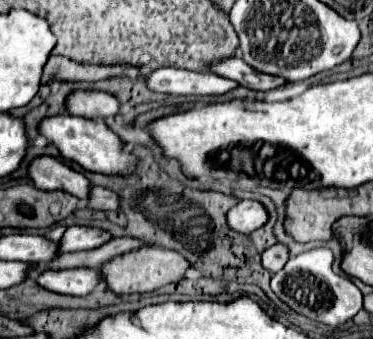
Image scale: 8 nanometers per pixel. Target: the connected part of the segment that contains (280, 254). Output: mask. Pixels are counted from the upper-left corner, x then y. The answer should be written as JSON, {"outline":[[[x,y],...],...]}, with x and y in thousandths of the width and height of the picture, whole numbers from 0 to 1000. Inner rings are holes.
{"outline":[[[735,720],[702,743],[702,785],[735,808],[735,802],[756,796],[756,785],[772,773],[772,761],[777,761],[772,737],[756,720]]]}

